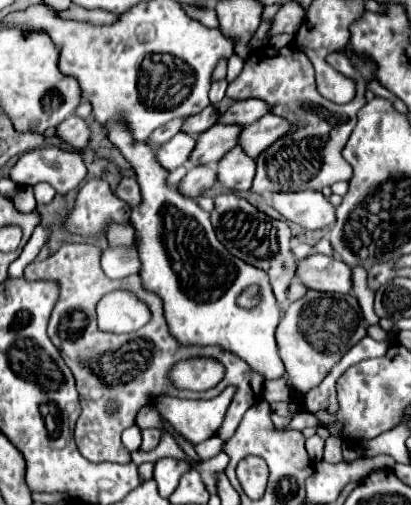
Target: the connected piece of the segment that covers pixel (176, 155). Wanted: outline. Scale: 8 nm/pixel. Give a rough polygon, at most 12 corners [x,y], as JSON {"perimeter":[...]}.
{"perimeter":[[177,133],[155,151],[165,171],[187,163],[195,137]]}

